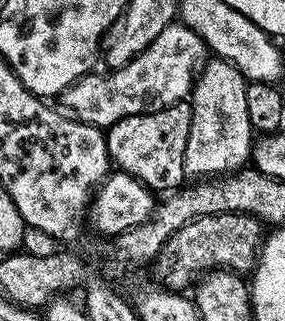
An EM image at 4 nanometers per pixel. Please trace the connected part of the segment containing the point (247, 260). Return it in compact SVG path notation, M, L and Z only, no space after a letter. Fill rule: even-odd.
M208 213L196 217L179 227L153 258L151 270L157 280L154 282L165 290L185 291L211 269L228 269L238 275L252 274L263 244L261 229L262 222L246 213Z

